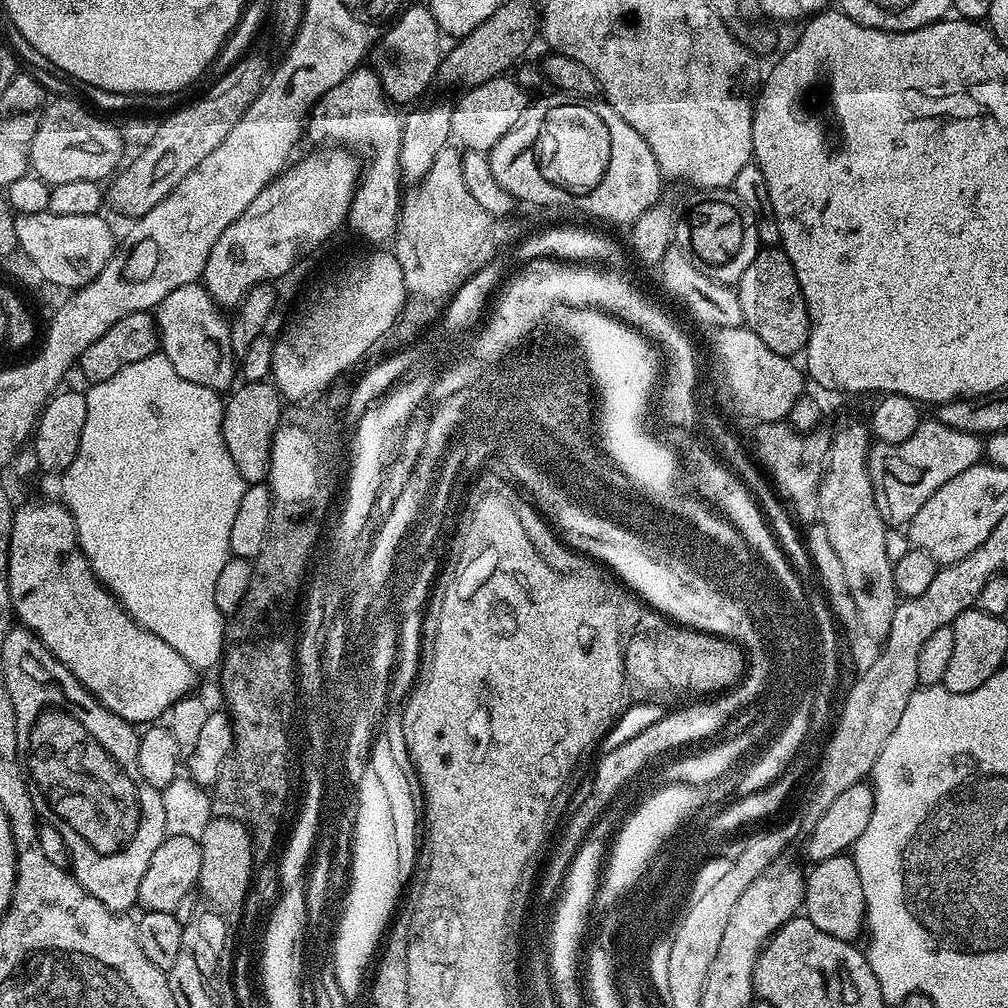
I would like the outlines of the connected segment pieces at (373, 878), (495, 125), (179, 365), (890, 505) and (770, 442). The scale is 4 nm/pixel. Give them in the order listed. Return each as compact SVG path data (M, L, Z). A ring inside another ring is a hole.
M367 774L359 783L356 824L353 826L352 859L347 895L344 898L337 926L336 938L332 944L331 964L335 966L338 986L344 996L352 996L359 983L359 974L364 969L368 953L372 951L372 940L376 938L378 926L389 919L388 912L397 911L402 881L398 870L398 846L394 842L394 821L390 815L390 801L386 799L384 787L376 775Z
M507 75L495 76L492 80L469 87L465 92L468 93L457 104L451 105L451 139L464 150L480 151L485 154L491 152L498 138L514 130L516 123L524 117L524 111L530 107L529 93Z
M203 283L178 286L178 290L166 294L154 309L156 327L160 330L159 351L178 370L186 382L198 382L198 386L213 388L221 394L233 387L238 376L238 357L230 346L229 321L220 305L214 303Z
M935 418L921 419L918 430L914 430L906 442L873 443L868 454L868 473L885 525L908 525L914 514L922 510L922 502L926 502L926 498L930 498L938 486L950 482L950 478L962 474L962 470L970 470L970 466L981 463L984 446L985 441L981 437L954 430Z
M760 422L755 427L756 433L752 436L752 444L750 440L750 448L771 487L775 488L777 496L784 501L797 521L815 521L820 511L818 506L820 480L828 463L829 433L824 433L824 430L799 432L787 422L774 424Z

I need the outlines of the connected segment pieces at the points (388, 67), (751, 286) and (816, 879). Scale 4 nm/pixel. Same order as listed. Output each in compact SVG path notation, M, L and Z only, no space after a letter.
M405 7L381 31L380 39L376 41L370 53L370 67L380 79L384 95L393 105L411 105L437 79L442 59L442 33L432 17L431 7Z
M764 246L757 252L754 262L746 266L738 285L738 295L744 324L774 350L779 356L795 357L795 352L803 353L808 347L810 318L802 286L790 266L790 258L779 246Z
M841 854L834 858L815 861L812 873L807 873L804 881L803 915L808 917L818 930L826 930L839 940L859 941L866 928L866 894L862 890L862 878L858 878L858 866L851 855Z

